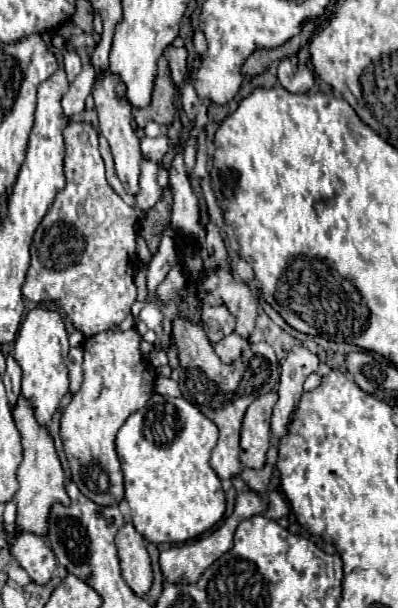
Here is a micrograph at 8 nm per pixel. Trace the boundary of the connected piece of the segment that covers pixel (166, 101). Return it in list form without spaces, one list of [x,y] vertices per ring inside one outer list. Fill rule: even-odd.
[[[162,57],[162,61],[158,61],[158,77],[154,83],[154,101],[146,109],[132,109],[136,125],[144,127],[148,121],[154,121],[158,125],[172,125],[174,111],[176,111],[174,95],[176,95],[176,85],[170,77],[168,61]]]

